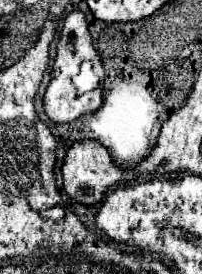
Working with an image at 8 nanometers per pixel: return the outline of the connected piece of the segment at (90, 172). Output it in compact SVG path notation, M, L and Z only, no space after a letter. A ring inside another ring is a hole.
M80 140L74 142L62 162L62 178L64 178L64 190L70 198L74 198L76 202L82 204L96 204L100 202L100 198L104 196L104 192L108 188L112 188L114 184L118 184L120 180L124 180L128 174L124 170L120 170L112 158L110 152L98 142L98 140Z

